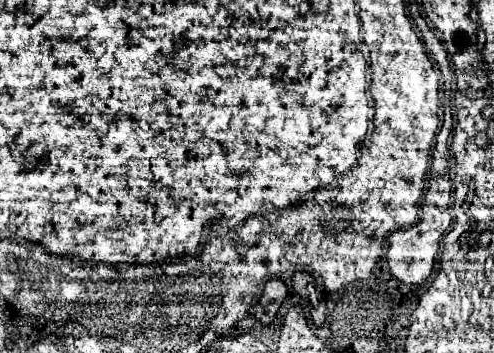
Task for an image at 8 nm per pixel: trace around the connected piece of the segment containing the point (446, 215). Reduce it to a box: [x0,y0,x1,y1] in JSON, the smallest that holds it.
[386,177,452,285]

